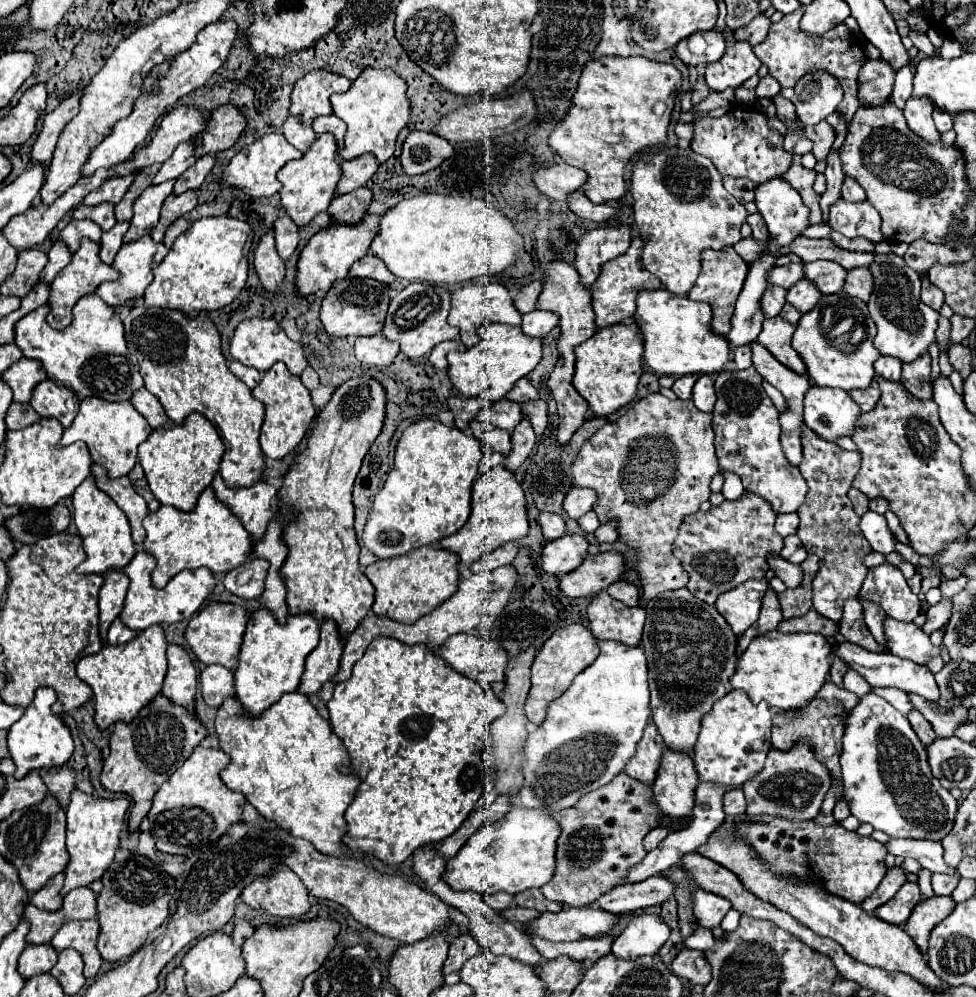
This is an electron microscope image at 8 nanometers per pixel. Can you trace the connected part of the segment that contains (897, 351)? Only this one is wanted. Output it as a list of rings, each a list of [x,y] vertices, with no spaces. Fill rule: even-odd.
[[[875,253],[875,265],[869,265],[869,271],[875,281],[875,293],[871,293],[867,301],[869,315],[877,325],[875,347],[879,353],[897,357],[903,363],[921,357],[935,339],[939,313],[919,299],[919,275],[895,253]]]

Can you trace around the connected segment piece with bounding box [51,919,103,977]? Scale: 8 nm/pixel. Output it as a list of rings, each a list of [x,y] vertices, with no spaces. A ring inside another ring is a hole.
[[[87,919],[87,921],[67,921],[55,937],[51,939],[51,947],[55,951],[63,949],[75,949],[81,953],[83,963],[85,963],[85,977],[95,977],[103,959],[97,951],[97,935],[99,935],[99,925],[97,919]]]

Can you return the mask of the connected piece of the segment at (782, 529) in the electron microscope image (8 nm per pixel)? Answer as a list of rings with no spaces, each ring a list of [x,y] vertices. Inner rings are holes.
[[[787,513],[787,515],[779,515],[777,521],[775,521],[775,529],[781,537],[787,537],[787,535],[793,535],[797,533],[797,527],[799,527],[799,517],[797,513]]]

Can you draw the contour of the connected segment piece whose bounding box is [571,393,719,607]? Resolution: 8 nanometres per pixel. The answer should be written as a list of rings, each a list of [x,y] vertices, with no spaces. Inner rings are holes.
[[[649,393],[639,399],[623,417],[603,425],[591,439],[587,439],[571,465],[573,487],[585,487],[597,493],[597,503],[593,505],[593,511],[597,513],[599,521],[617,521],[619,541],[633,547],[639,555],[639,559],[635,561],[635,571],[643,587],[639,607],[645,607],[663,591],[685,587],[689,581],[687,573],[673,557],[671,549],[677,537],[679,523],[685,515],[697,513],[699,505],[709,499],[711,477],[719,471],[713,447],[715,435],[711,427],[711,417],[711,413],[695,409],[693,401],[669,401],[661,393]]]

